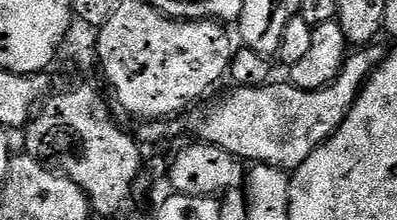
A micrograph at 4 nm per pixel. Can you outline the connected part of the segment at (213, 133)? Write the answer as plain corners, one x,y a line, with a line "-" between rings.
350,54
345,60
345,67
339,73
335,81
331,81
323,89
304,91
294,87
288,81
276,83
270,81
262,87
234,86
233,92
222,101
218,107
209,107
202,113
201,119
193,123
193,131
202,143
210,143
216,147
227,149
227,153
237,156
242,161
250,164
266,163
272,167
278,167
292,173
319,145
323,145
343,125
347,113
355,105
357,95
363,86
363,75
357,70
361,67
361,59
357,55

